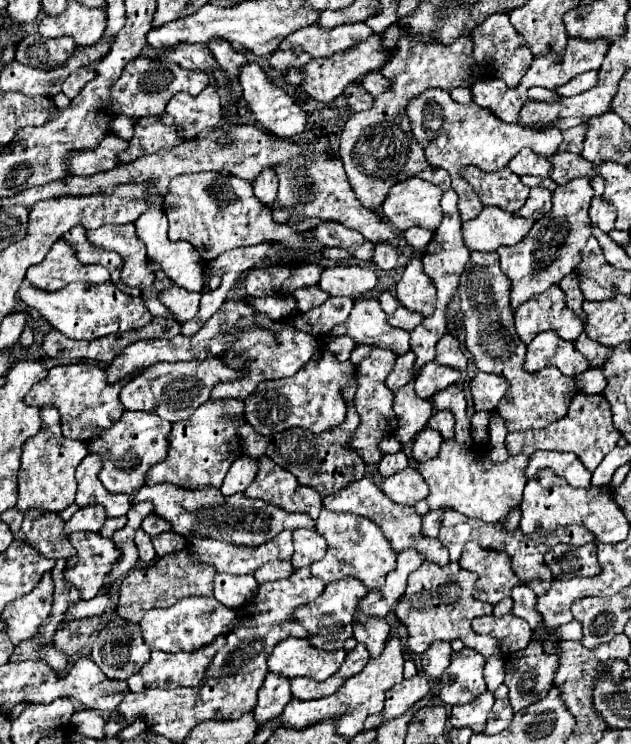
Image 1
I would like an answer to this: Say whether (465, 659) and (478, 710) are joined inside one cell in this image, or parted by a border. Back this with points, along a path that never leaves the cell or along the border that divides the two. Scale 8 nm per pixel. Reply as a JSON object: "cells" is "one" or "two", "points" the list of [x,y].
{"cells":"two","points":[[450,708],[455,705],[472,703],[472,700],[475,700],[478,696],[480,696],[480,694],[486,692],[487,689]]}

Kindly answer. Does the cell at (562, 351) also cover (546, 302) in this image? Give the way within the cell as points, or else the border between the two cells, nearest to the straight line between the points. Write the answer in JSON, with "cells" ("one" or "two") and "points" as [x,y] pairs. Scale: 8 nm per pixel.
{"cells":"two","points":[[527,345],[540,332],[547,331],[555,332],[564,340],[573,341]]}

